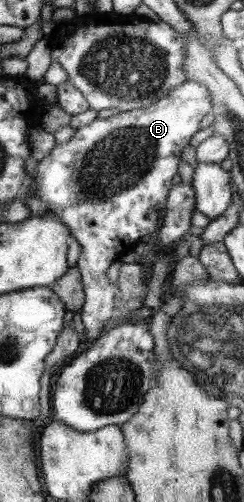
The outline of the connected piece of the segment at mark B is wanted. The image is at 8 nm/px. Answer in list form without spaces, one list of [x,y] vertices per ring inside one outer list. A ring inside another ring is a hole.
[[[186,80],[171,88],[166,96],[147,106],[122,111],[110,117],[96,118],[88,125],[75,130],[74,136],[62,144],[55,144],[44,160],[36,167],[36,192],[39,198],[66,223],[71,236],[78,240],[82,251],[77,261],[81,272],[84,304],[80,320],[84,324],[83,343],[99,337],[112,316],[116,316],[115,301],[119,288],[106,276],[110,264],[130,251],[142,236],[154,236],[163,218],[164,205],[172,189],[174,176],[179,172],[182,151],[190,139],[200,130],[200,122],[212,110],[209,90],[200,81]]]

